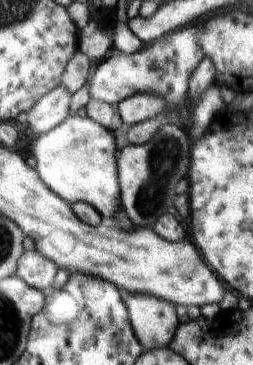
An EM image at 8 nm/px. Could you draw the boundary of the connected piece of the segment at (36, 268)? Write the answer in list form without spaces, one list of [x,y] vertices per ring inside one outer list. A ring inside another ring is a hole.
[[[33,250],[33,252],[25,252],[21,256],[17,276],[23,278],[33,288],[39,288],[45,292],[47,288],[53,286],[53,276],[57,270],[59,268],[53,264],[53,260],[49,260],[39,250]]]

